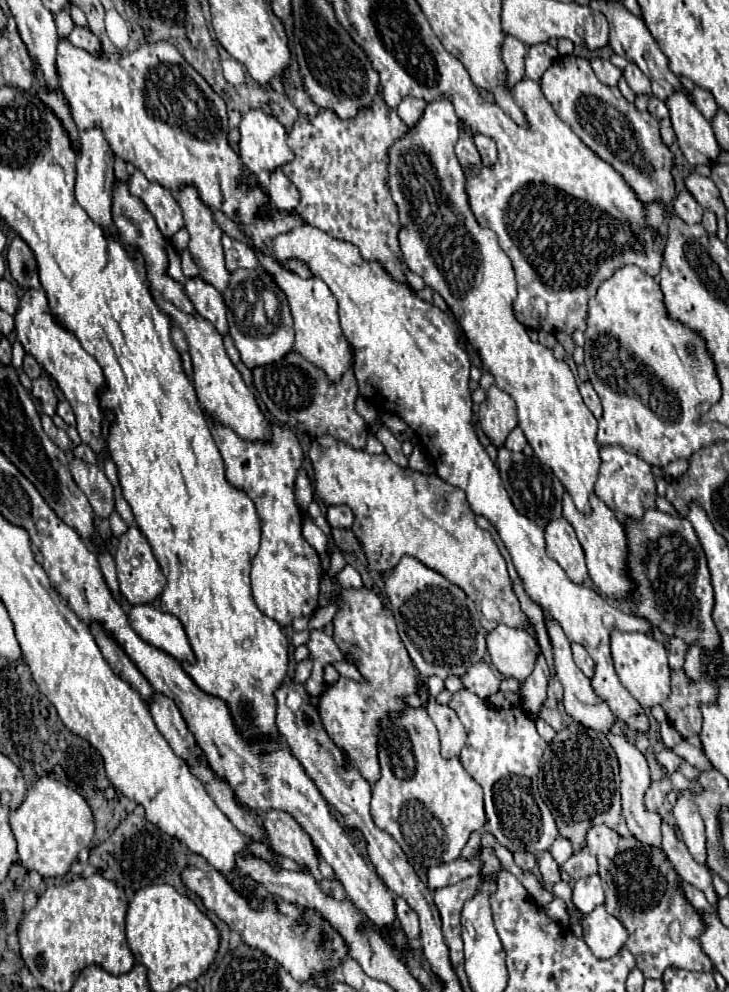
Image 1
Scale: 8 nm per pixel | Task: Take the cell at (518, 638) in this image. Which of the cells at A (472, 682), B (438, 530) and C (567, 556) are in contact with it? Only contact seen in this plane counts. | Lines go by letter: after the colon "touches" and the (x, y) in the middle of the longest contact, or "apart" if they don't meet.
A: touches (496, 671)
B: touches (509, 625)
C: apart

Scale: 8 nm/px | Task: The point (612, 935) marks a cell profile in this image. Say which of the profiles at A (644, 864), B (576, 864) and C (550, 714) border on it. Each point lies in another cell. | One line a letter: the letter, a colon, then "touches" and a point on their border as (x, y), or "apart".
A: touches (620, 923)
B: apart
C: apart

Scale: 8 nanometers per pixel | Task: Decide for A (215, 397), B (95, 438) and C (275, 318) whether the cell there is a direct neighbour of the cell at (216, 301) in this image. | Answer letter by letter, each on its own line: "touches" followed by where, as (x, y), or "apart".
A: touches (198, 312)
B: apart
C: touches (226, 312)

